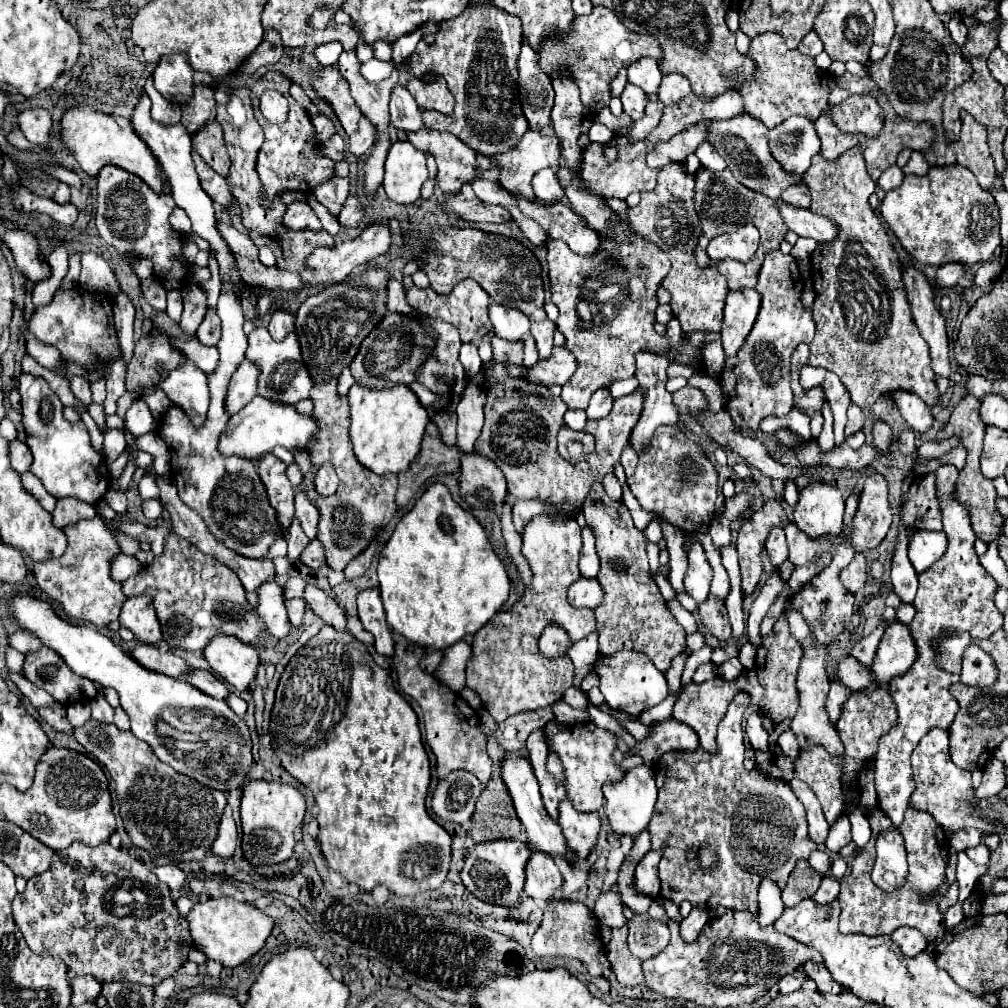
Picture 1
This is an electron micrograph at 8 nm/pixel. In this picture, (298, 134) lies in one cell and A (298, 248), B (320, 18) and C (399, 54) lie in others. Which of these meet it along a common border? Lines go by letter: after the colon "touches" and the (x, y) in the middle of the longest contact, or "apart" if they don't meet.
A: touches (262, 143)
B: apart
C: apart

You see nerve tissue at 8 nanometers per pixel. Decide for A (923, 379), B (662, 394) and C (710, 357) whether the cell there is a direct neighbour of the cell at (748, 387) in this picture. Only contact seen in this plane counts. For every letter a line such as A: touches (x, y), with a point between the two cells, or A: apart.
A: touches (814, 325)
B: apart
C: touches (723, 368)

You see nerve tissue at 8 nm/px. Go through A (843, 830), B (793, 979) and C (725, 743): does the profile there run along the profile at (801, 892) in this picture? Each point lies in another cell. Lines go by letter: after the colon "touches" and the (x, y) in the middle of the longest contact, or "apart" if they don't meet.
A: apart
B: apart
C: touches (791, 871)

